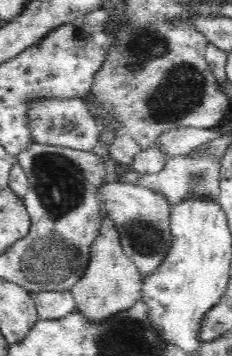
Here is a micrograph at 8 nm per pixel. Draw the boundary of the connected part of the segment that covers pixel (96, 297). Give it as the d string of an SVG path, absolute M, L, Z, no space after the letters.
M103 212L103 218L99 236L91 246L91 258L87 271L83 278L78 279L77 284L71 288L76 311L92 326L101 326L111 316L131 310L141 299L142 294L142 278L137 265L124 254L117 231L105 212Z

